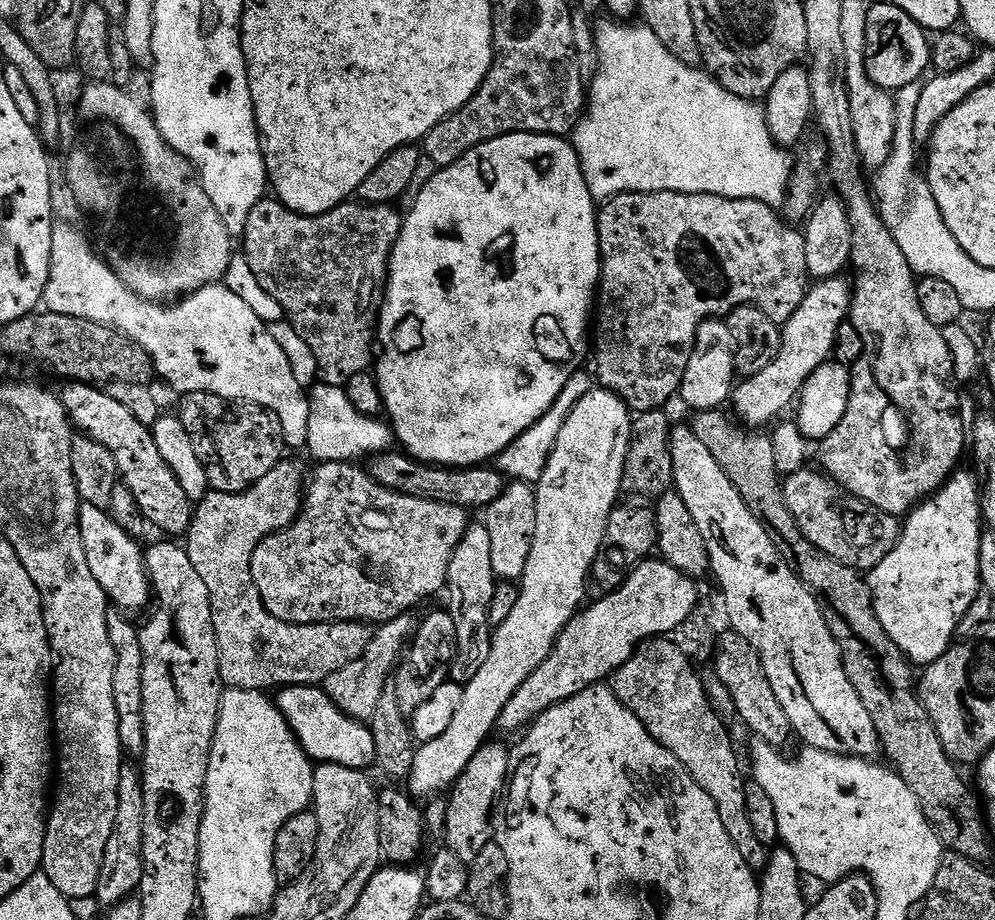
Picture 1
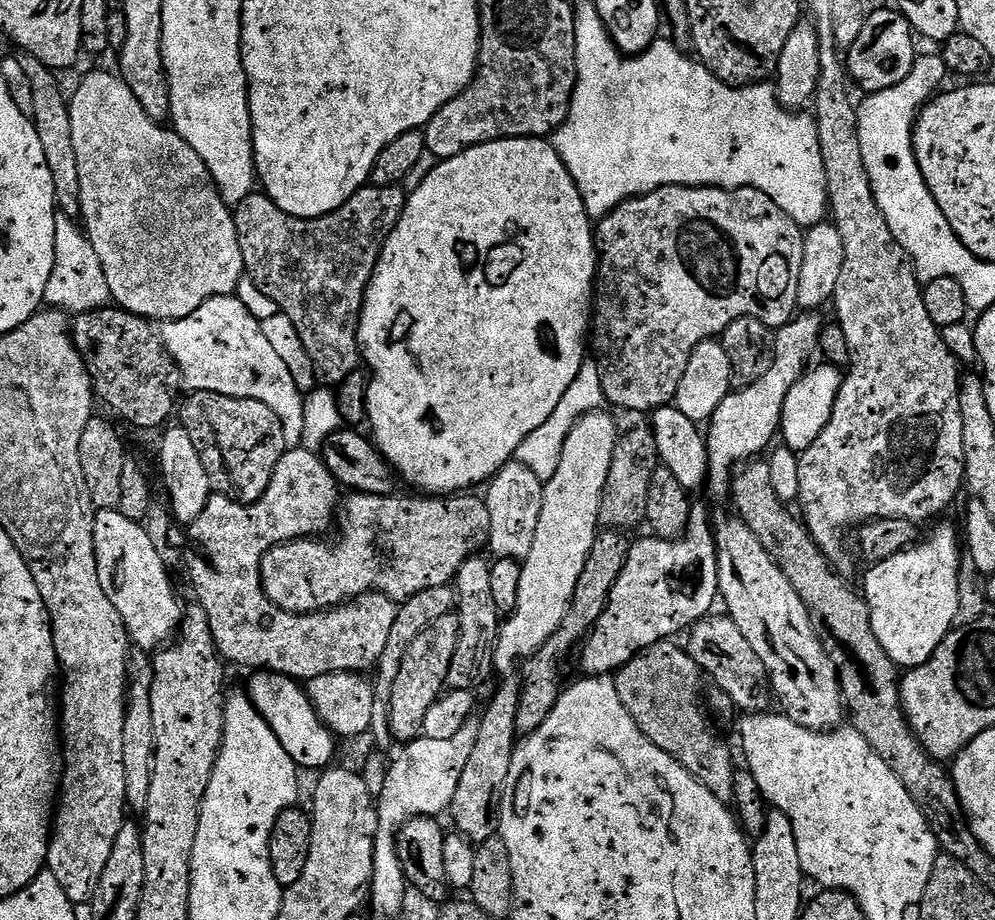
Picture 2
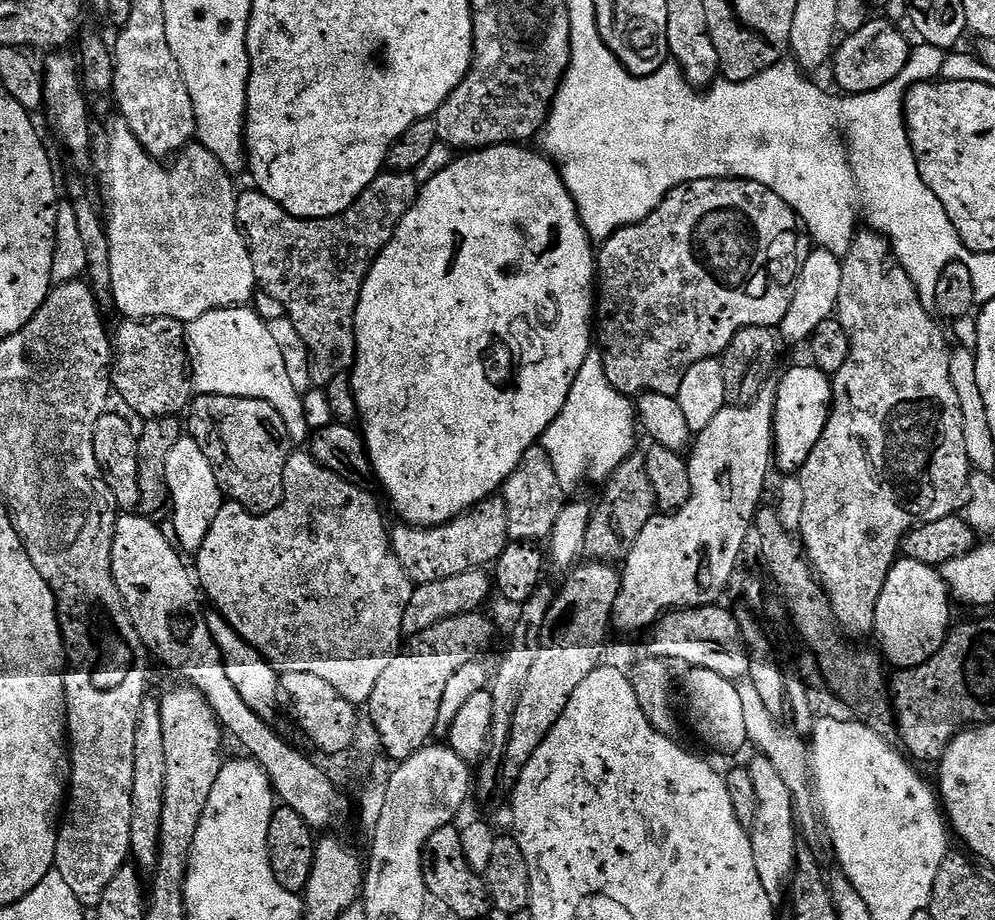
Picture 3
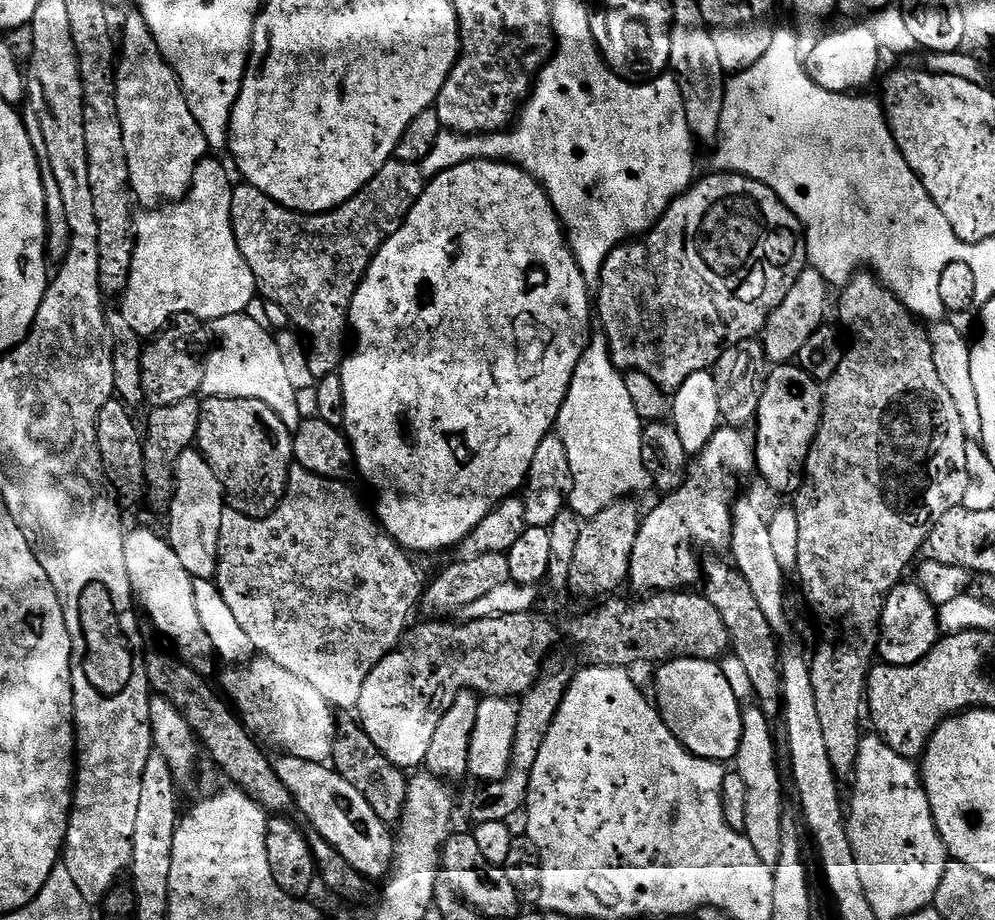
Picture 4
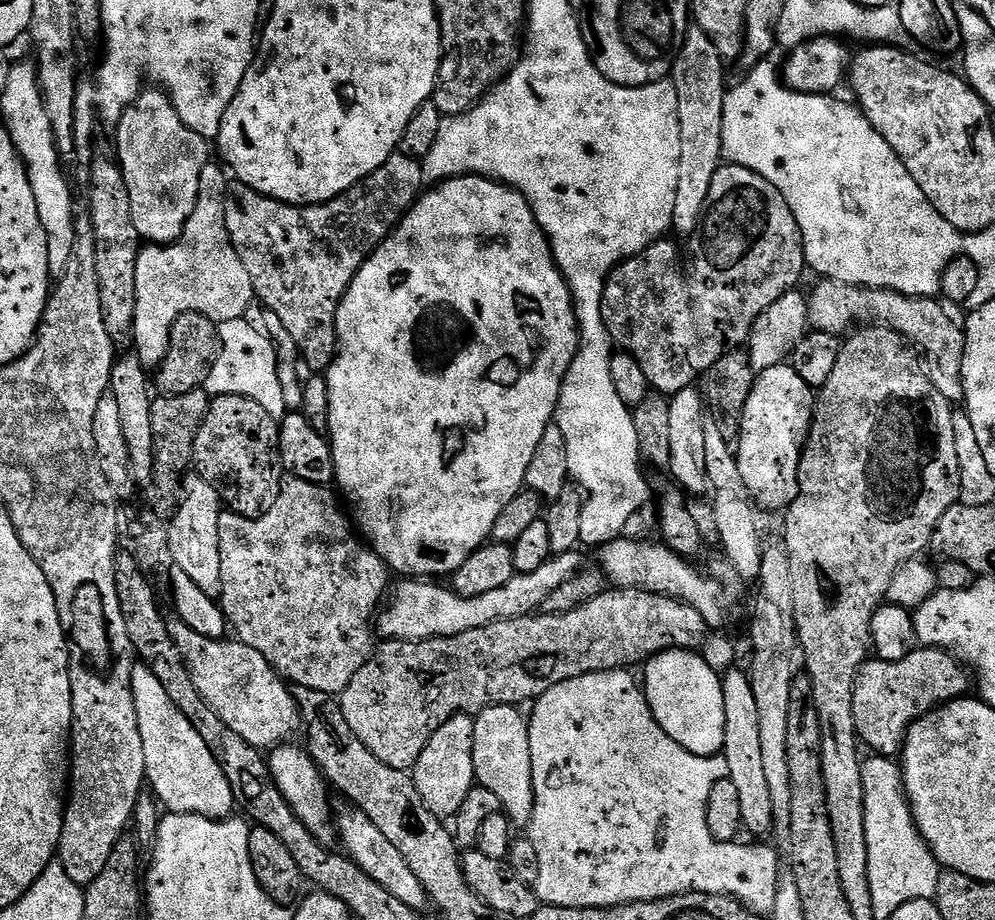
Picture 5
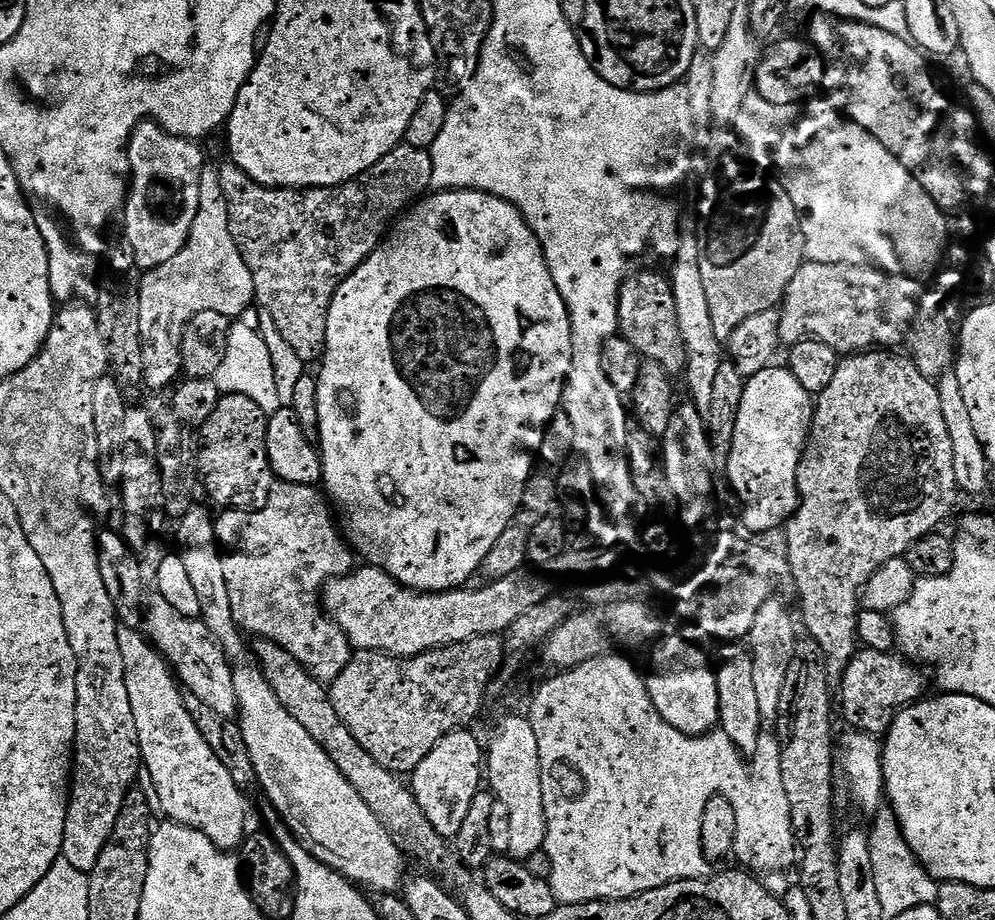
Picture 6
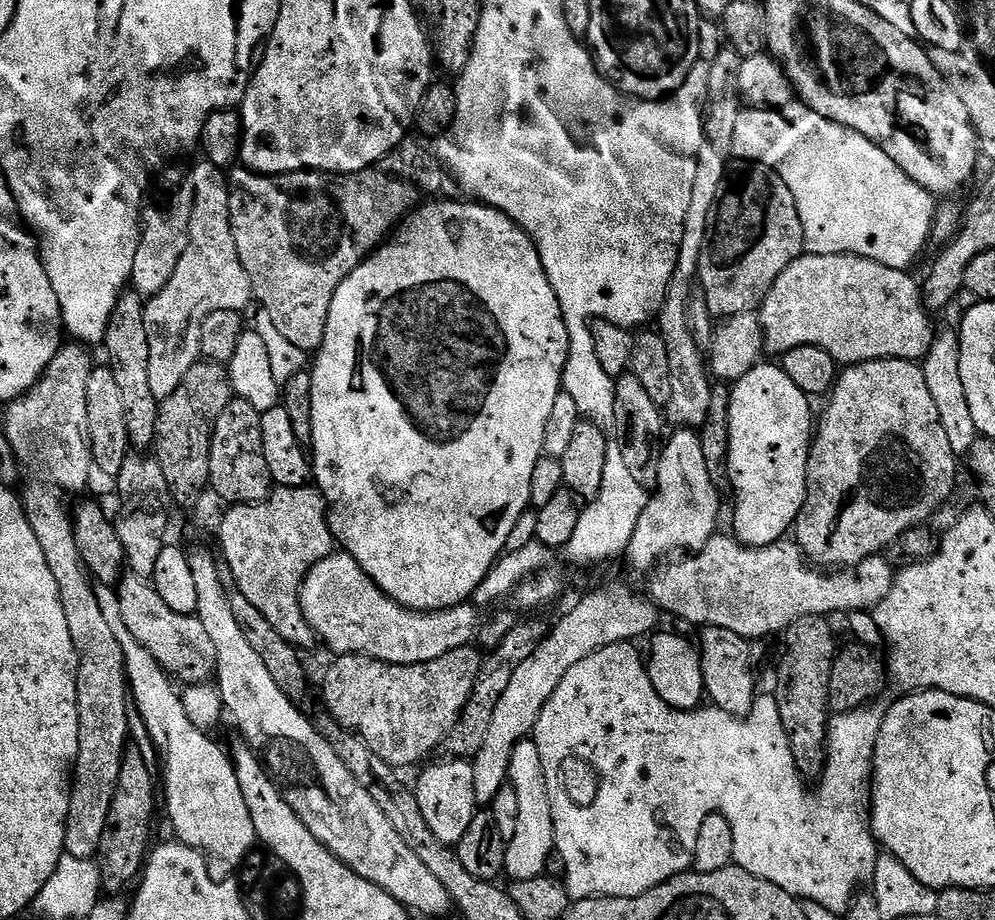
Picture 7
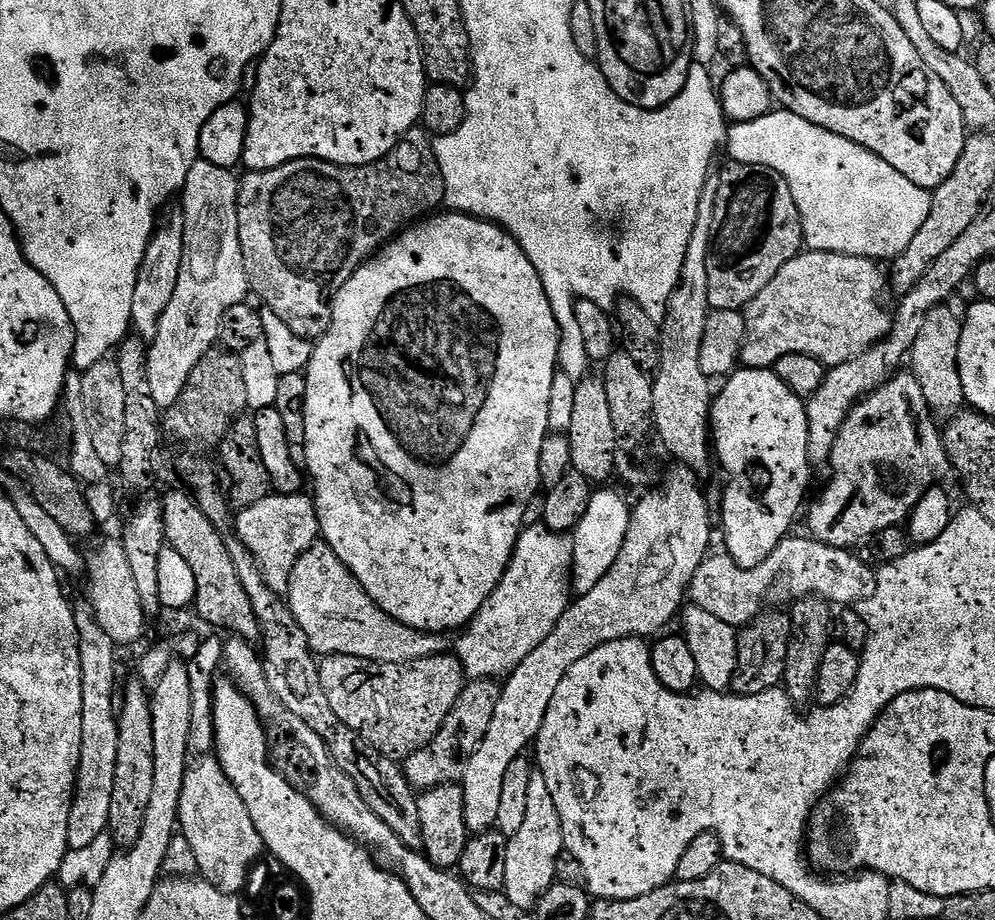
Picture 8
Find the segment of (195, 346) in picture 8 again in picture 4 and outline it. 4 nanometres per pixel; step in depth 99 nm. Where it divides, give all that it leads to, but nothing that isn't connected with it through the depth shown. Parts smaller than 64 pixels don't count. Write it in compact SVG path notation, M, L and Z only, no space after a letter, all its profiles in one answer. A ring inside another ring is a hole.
M213 158L197 164L188 193L175 204L144 210L135 217L136 245L130 266L128 285L119 297L120 316L129 333L152 338L173 323L172 316L197 316L215 322L227 316L239 316L249 311L252 299L257 299L256 279L238 250L232 229L232 189L234 180Z

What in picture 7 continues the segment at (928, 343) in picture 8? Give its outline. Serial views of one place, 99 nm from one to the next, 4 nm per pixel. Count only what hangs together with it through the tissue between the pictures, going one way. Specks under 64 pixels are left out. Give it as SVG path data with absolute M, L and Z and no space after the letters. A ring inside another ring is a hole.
M937 331L930 350L924 355L922 367L926 378L926 390L930 390L930 398L934 398L934 407L938 410L938 418L946 430L946 439L950 441L950 450L954 450L957 458L967 457L975 446L978 433L974 426L974 414L970 414L970 402L966 402L966 386L960 365L962 340L952 332Z

